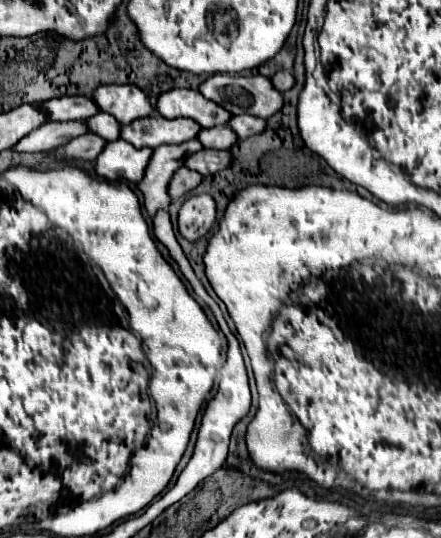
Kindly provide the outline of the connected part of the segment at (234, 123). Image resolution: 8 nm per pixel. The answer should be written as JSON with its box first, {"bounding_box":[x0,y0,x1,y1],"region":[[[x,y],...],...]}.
{"bounding_box":[229,114,265,140],"region":[[[241,114],[241,116],[233,116],[229,120],[229,128],[237,134],[239,140],[243,140],[243,138],[255,136],[261,130],[265,130],[265,120],[255,118],[255,116],[249,116],[249,114]]]}

